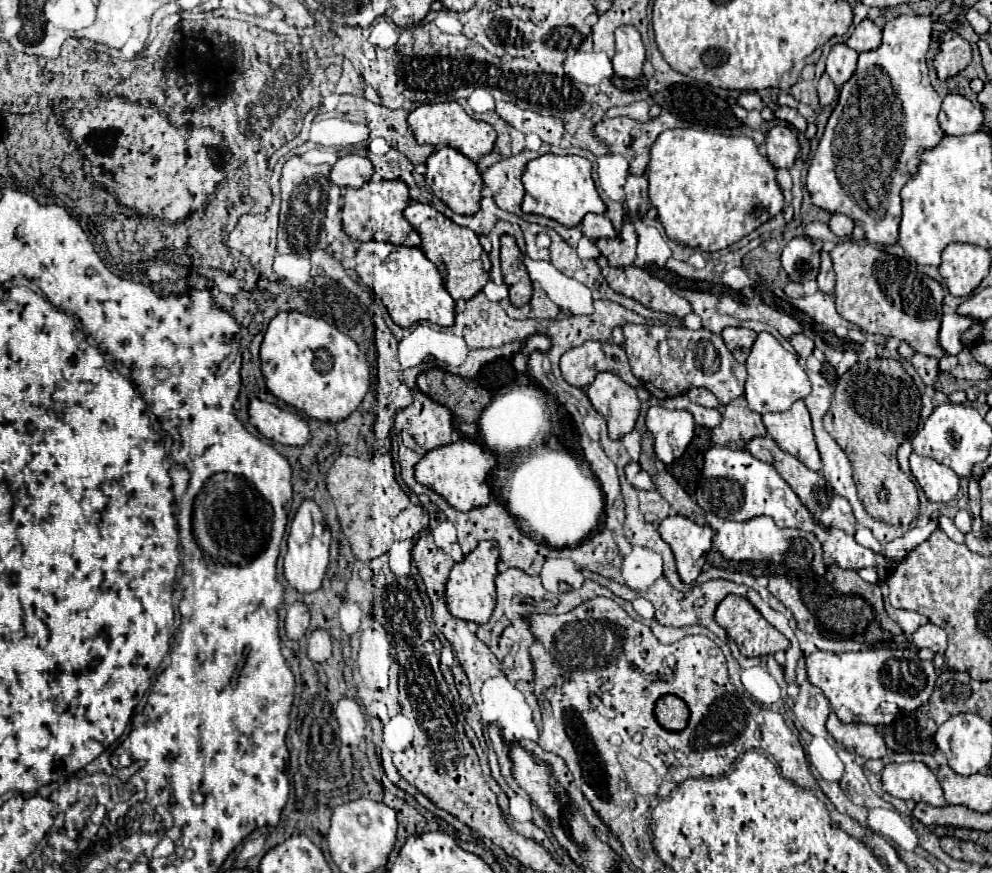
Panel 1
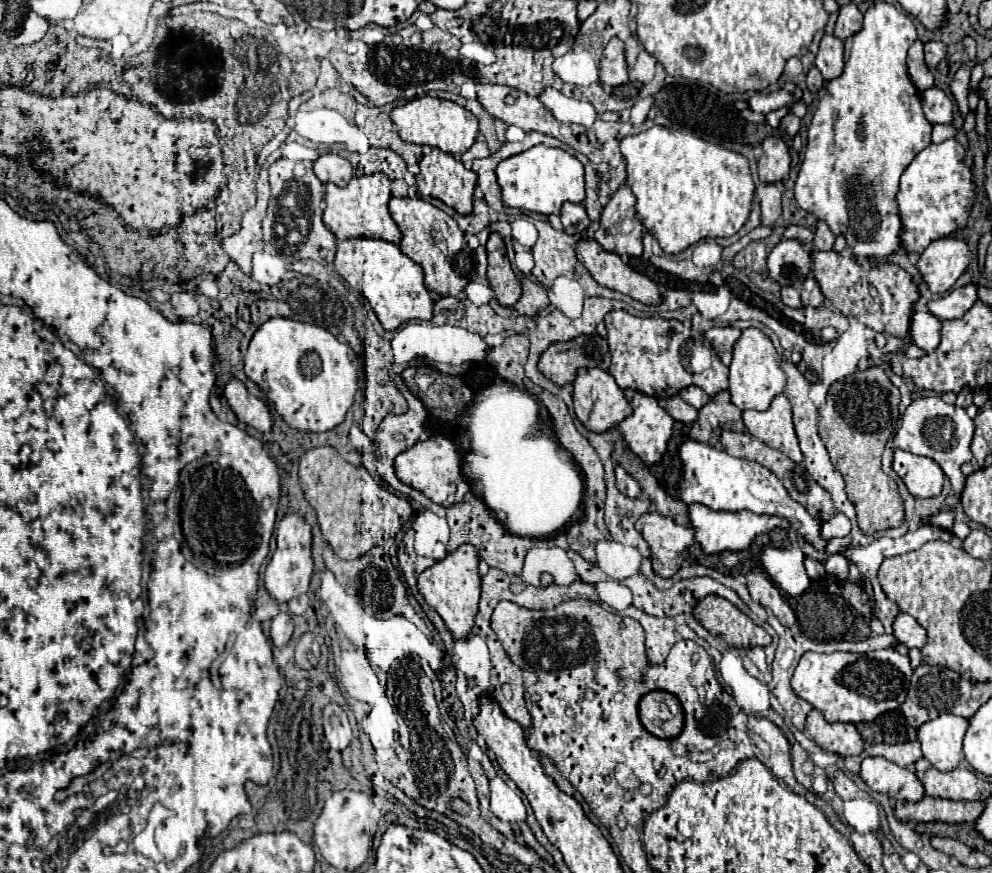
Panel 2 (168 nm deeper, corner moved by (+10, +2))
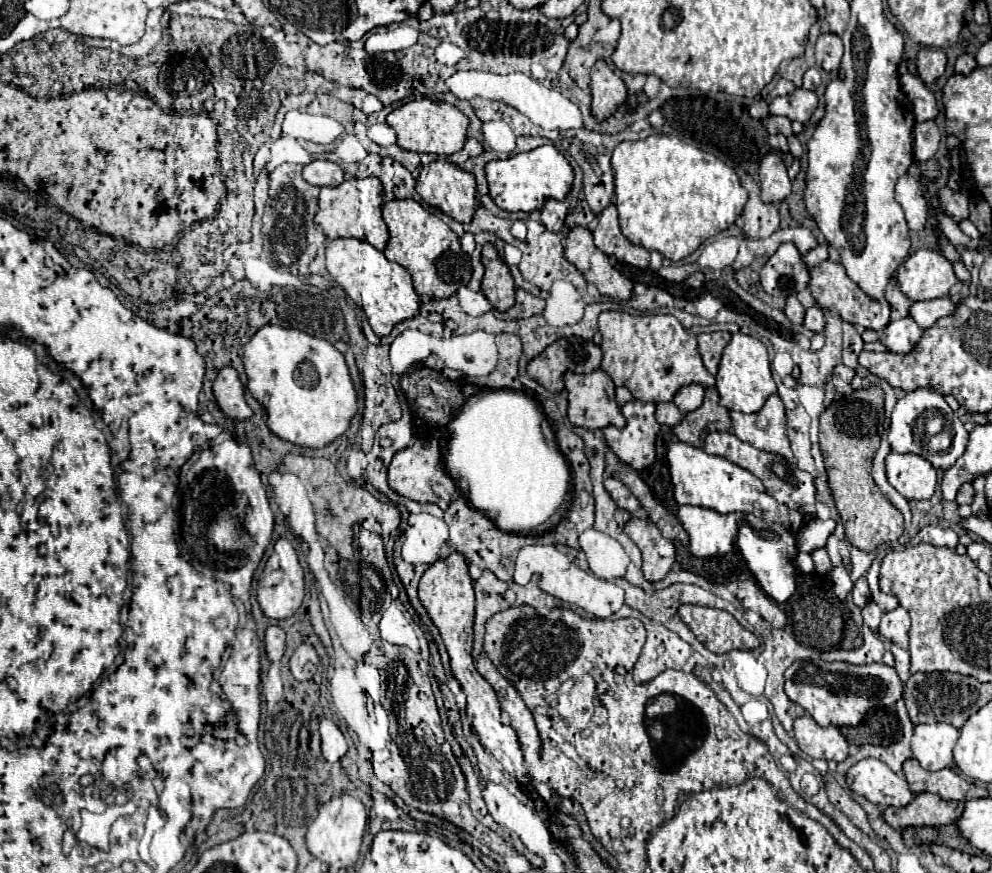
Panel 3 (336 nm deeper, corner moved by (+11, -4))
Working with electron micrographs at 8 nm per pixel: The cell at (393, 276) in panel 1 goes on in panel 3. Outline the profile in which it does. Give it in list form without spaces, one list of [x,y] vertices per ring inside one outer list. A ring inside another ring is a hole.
[[[333,239],[325,249],[327,271],[343,287],[343,291],[365,311],[367,321],[377,337],[385,337],[391,329],[405,319],[411,319],[419,313],[419,295],[413,289],[409,271],[401,265],[387,261],[383,251],[373,249],[367,241],[359,239]]]

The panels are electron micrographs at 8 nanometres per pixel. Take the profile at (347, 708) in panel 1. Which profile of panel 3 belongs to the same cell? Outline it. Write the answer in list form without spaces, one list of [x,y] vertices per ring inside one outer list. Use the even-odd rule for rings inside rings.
[[[323,719],[319,725],[319,733],[321,733],[321,751],[325,761],[329,763],[339,761],[347,753],[347,741],[339,731],[337,723],[331,719]]]

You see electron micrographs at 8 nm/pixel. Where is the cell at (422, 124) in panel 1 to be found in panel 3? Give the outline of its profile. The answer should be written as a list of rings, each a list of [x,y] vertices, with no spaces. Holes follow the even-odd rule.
[[[415,99],[397,109],[393,109],[385,123],[395,129],[397,145],[415,153],[435,153],[439,157],[449,157],[463,149],[467,139],[469,119],[451,103],[431,101],[431,99]]]

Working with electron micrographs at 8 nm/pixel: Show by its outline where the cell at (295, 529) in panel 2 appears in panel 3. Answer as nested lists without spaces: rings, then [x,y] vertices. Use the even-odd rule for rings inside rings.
[[[277,539],[275,551],[267,559],[261,579],[257,581],[257,603],[267,617],[279,621],[291,617],[301,607],[303,595],[305,595],[305,581],[303,581],[303,569],[297,561],[297,553],[287,539]]]

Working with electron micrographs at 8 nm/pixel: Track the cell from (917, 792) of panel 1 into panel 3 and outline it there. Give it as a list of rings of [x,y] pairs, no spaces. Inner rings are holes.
[[[861,759],[849,767],[847,785],[853,793],[883,807],[903,807],[913,799],[907,781],[877,759]]]

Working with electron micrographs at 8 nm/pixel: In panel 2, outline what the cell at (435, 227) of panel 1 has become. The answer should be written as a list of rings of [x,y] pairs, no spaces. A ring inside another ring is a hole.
[[[390,199],[390,215],[402,231],[400,249],[412,261],[422,265],[424,283],[428,291],[434,291],[442,297],[456,297],[470,281],[476,277],[476,259],[474,251],[468,247],[464,233],[458,223],[446,215],[442,209],[422,201],[422,199]]]

